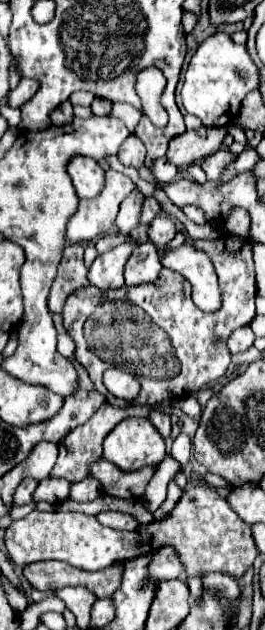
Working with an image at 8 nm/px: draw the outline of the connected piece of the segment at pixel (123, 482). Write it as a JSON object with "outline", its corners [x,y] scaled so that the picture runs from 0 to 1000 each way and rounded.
{"outline":[[[370,729],[340,741],[340,754],[370,757],[385,767],[392,783],[453,792],[528,792],[543,789],[551,770],[581,754],[574,741],[536,741],[521,748],[460,748],[400,729]]]}

